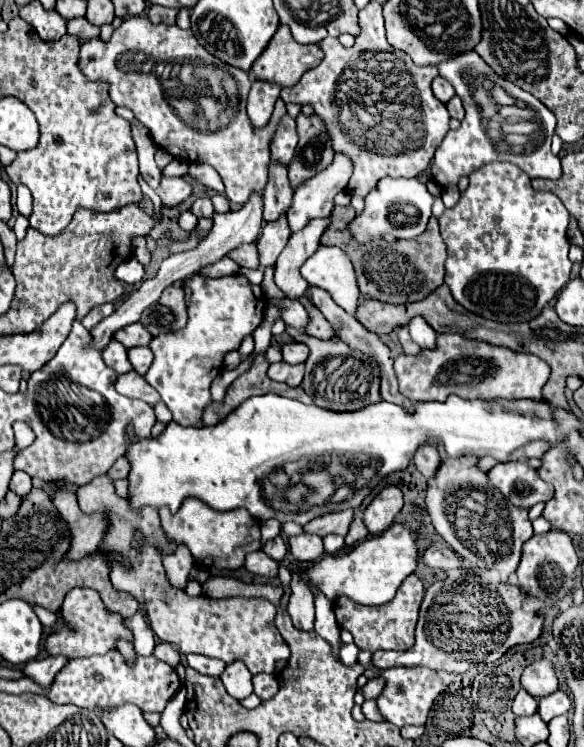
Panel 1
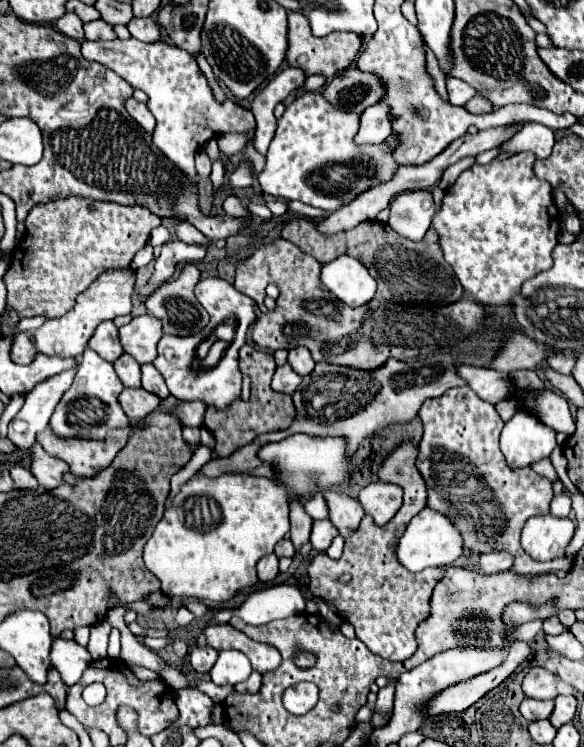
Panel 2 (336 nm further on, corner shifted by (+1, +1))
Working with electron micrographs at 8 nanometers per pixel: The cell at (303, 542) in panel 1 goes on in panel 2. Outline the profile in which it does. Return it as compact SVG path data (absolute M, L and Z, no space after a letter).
M329 519L323 521L313 521L313 531L311 531L311 545L315 551L327 551L331 545L333 537L337 537L337 529Z

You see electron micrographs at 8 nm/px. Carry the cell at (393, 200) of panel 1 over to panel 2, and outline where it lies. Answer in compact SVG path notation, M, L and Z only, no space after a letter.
M419 189L395 197L389 205L389 211L387 225L391 225L393 231L411 241L421 241L431 227L431 217L435 215L437 207L431 191Z

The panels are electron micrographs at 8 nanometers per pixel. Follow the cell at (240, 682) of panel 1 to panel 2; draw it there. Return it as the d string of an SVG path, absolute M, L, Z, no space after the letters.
M221 651L217 663L211 669L211 681L215 685L237 685L251 675L251 663L247 655L239 651Z

